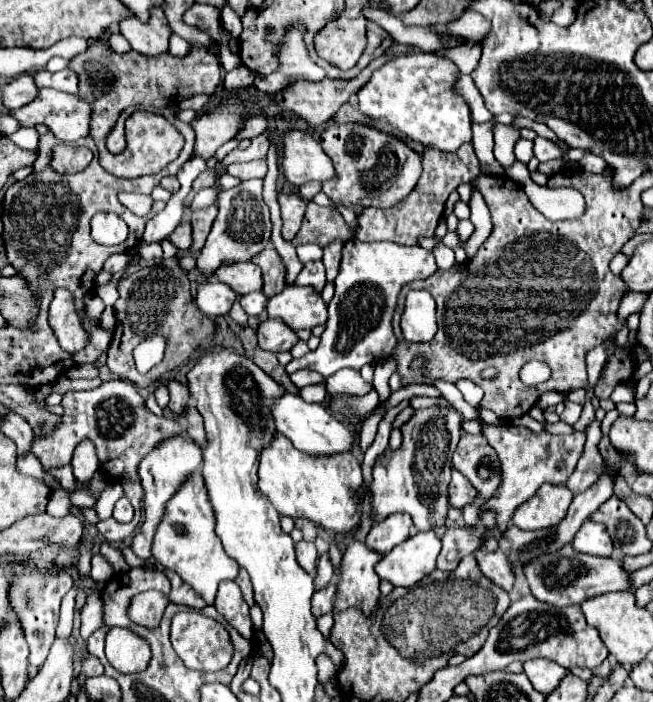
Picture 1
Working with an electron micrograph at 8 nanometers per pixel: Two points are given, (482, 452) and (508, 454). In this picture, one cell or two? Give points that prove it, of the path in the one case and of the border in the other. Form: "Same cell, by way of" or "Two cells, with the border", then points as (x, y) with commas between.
Two cells, with the border (481, 513), (481, 507), (486, 504), (486, 501), (492, 495), (495, 495), (502, 478), (498, 454), (482, 434)

